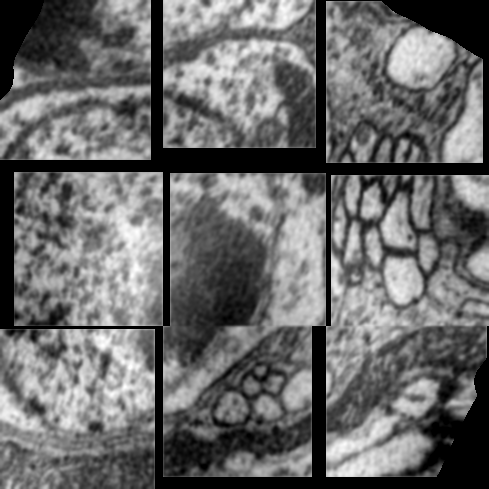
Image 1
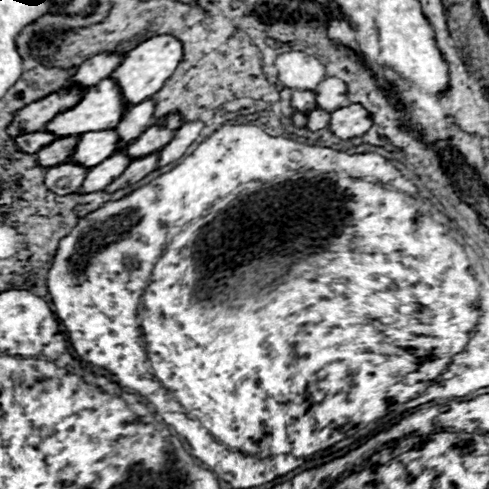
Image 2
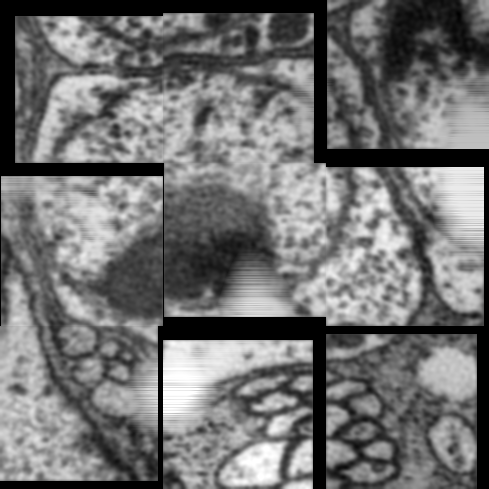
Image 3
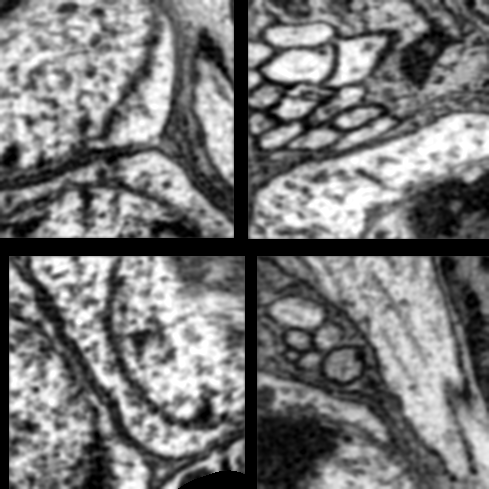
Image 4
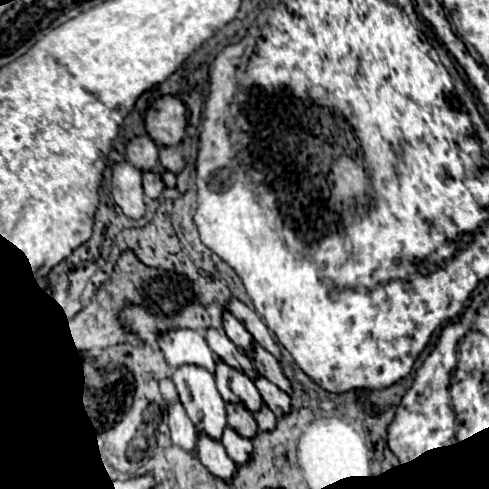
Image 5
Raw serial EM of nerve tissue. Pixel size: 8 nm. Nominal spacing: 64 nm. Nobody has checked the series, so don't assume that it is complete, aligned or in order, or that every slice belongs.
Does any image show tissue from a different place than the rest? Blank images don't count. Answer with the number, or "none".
none

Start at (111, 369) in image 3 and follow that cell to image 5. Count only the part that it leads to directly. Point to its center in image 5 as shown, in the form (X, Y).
(152, 184)

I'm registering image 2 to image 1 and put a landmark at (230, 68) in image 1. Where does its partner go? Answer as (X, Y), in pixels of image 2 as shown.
(95, 333)

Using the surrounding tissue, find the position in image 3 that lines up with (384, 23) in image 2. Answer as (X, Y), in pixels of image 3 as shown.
(14, 428)

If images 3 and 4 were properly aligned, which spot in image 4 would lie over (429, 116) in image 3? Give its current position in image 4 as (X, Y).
(48, 401)

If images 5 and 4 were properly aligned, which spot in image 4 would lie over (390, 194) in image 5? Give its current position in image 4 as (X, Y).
(190, 302)

